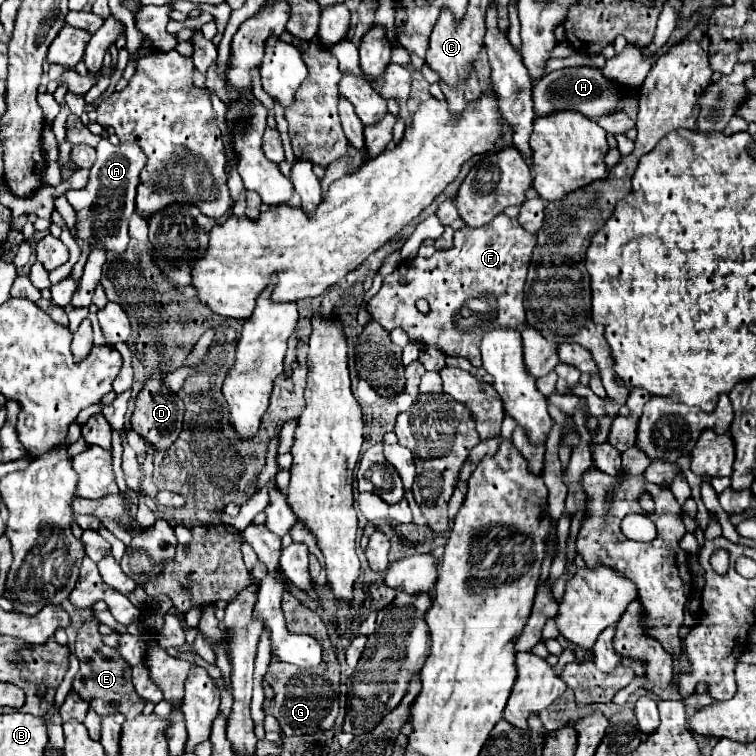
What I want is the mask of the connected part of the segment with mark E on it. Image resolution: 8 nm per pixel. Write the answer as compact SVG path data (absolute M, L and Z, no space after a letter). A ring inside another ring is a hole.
M90 617L82 625L82 629L78 631L74 651L76 651L76 657L80 659L80 671L76 673L76 679L74 679L72 687L80 697L84 697L84 701L90 703L90 707L98 715L120 711L128 719L134 719L134 717L138 717L142 713L146 701L134 691L134 685L130 681L130 665L124 663L124 659L120 657L120 653L114 647L106 647L100 641L98 621L94 617Z

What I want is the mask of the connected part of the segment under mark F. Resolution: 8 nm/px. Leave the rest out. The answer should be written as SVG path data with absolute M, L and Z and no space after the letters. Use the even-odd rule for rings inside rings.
M502 213L482 227L466 225L454 233L454 245L450 249L436 251L428 259L414 257L402 261L402 265L384 279L380 291L366 303L366 309L372 315L372 319L380 323L384 329L390 331L400 327L408 333L410 339L424 345L436 345L444 355L458 355L472 361L474 367L480 367L482 365L480 343L488 329L494 327L520 329L526 323L524 283L526 283L526 271L530 265L534 245L536 245L536 235L526 233L516 219L510 219ZM398 277L406 277L406 283L400 283ZM418 297L424 297L430 303L428 313L420 313L416 309ZM470 305L484 305L482 313L476 313Z

